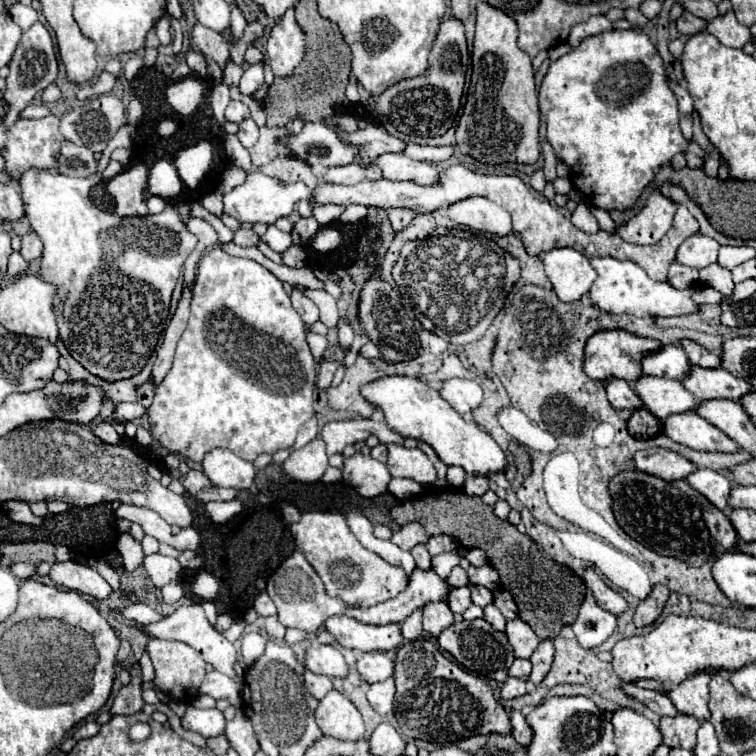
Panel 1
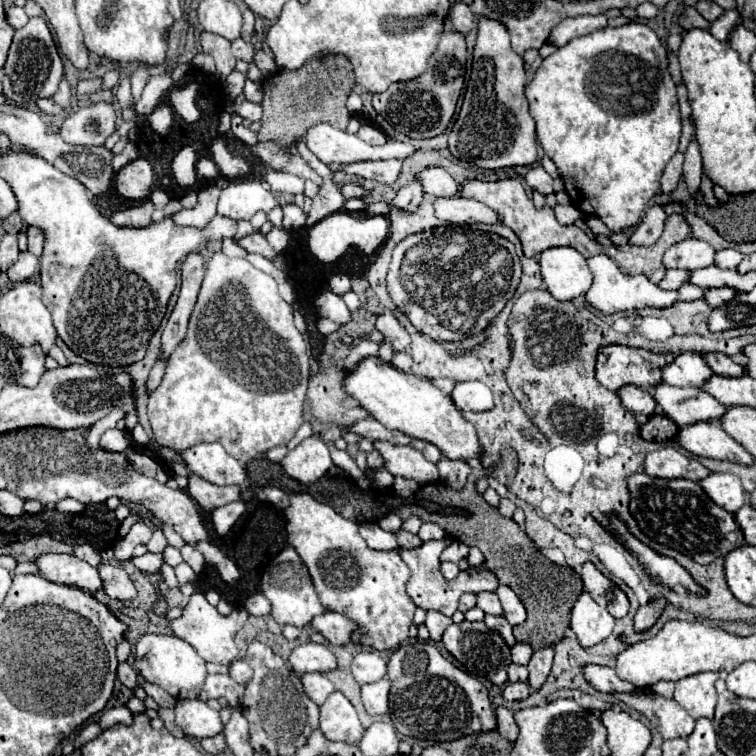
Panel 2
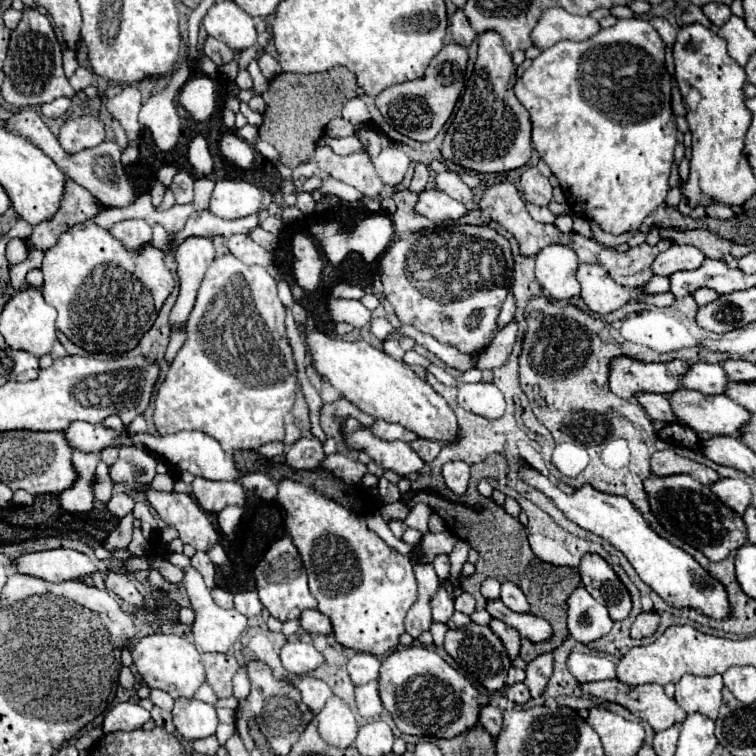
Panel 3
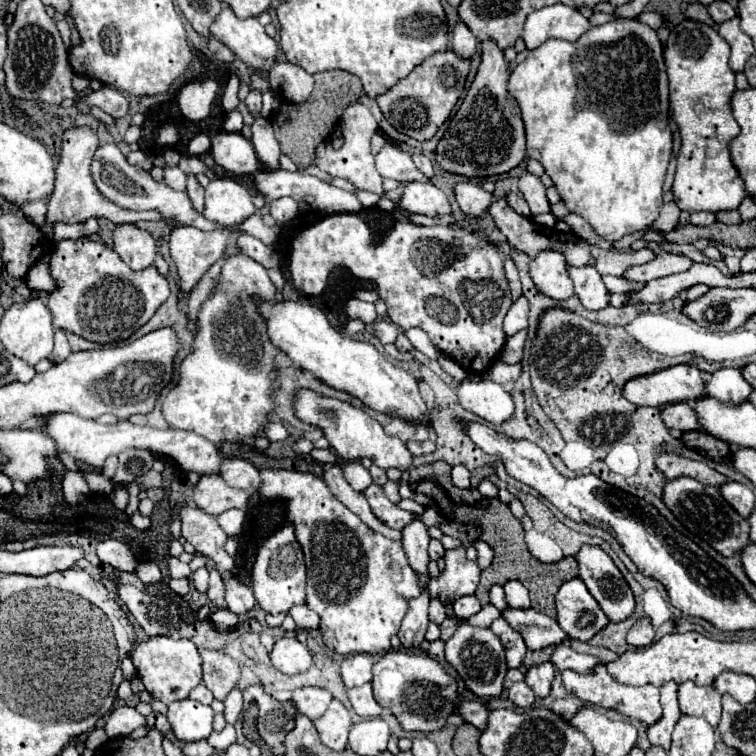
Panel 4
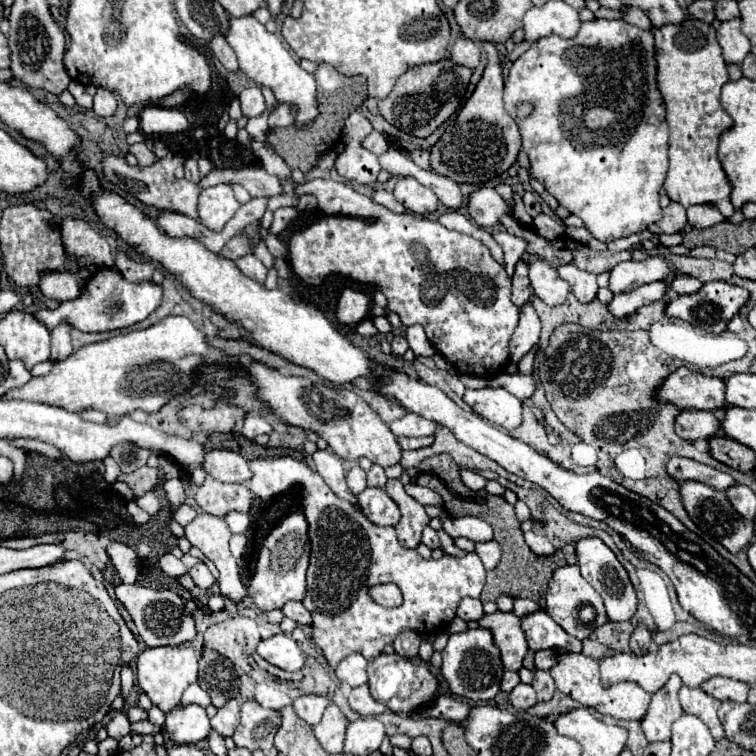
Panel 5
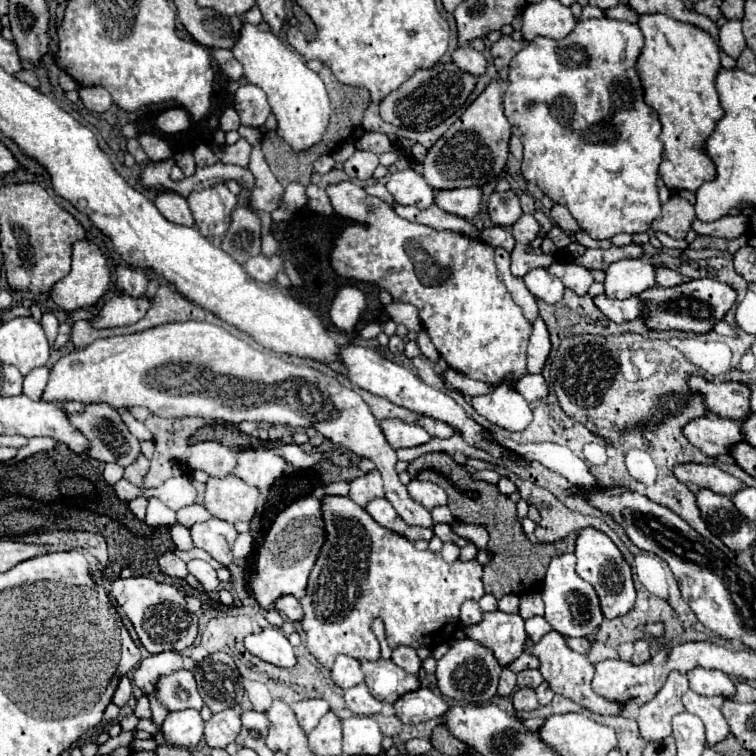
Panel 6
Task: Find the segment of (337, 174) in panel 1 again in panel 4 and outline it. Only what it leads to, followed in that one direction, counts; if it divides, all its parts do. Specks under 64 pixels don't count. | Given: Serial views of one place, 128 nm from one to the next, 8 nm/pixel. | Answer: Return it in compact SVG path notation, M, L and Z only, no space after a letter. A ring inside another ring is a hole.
M386 144L376 154L376 170L382 178L394 178L402 184L408 182L428 182L428 178L414 166L408 152L396 144Z

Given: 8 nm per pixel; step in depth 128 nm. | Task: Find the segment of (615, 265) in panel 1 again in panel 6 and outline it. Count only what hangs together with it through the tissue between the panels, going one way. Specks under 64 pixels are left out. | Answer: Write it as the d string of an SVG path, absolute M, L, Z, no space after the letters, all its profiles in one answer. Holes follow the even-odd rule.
M554 262L550 268L548 268L550 274L558 276L562 280L562 284L570 290L574 290L578 296L584 296L588 292L588 288L592 286L594 278L590 274L590 270L578 266L578 264L562 264L562 262Z

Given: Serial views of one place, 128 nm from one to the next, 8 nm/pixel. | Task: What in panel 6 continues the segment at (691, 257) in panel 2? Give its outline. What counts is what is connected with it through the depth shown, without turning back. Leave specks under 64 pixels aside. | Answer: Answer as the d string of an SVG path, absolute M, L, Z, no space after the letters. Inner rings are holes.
M646 258L618 260L606 270L606 296L608 298L630 298L656 286L656 268Z

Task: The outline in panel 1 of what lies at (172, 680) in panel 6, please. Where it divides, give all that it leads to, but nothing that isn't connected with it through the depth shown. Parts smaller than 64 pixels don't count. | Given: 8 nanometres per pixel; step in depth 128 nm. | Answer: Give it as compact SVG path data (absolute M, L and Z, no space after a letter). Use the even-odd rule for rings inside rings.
M210 670L204 678L204 682L200 684L200 692L212 696L214 700L226 698L230 704L240 706L242 704L242 686L236 684L232 678L224 676L218 670Z

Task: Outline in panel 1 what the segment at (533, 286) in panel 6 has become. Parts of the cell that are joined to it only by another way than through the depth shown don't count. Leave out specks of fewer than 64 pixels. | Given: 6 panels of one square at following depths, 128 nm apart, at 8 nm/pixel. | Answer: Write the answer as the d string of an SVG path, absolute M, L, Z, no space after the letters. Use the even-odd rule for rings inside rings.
M556 248L556 250L546 252L544 254L544 268L546 268L546 276L550 278L550 282L554 286L554 292L564 302L580 300L596 280L596 270L590 266L590 260L574 248Z

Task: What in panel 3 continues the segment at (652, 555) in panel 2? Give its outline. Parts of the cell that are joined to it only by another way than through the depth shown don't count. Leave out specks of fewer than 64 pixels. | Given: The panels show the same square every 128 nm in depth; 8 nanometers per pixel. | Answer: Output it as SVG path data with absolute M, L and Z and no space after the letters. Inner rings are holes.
M530 466L522 468L520 476L530 486L534 486L540 492L544 492L546 496L550 496L554 500L554 504L568 516L568 520L572 520L580 528L590 530L596 536L608 540L616 550L620 550L630 560L630 564L634 566L634 570L638 572L642 582L648 584L670 606L696 608L712 618L720 618L720 616L728 614L728 600L724 596L724 588L720 588L720 584L716 584L716 580L712 580L712 576L708 576L708 572L704 572L696 564L696 560L692 560L690 554L668 544L668 540L656 536L656 532L652 532L648 522L640 516L640 512L624 496L602 494L590 486L582 486L574 494L566 494L558 488L558 484L554 480L550 480L550 476L544 476L536 468L530 468Z

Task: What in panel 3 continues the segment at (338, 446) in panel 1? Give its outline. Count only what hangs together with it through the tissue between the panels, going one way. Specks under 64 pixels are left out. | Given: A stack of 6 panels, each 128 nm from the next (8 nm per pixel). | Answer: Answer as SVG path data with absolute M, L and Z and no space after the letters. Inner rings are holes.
M376 420L376 422L372 424L372 432L374 432L380 440L388 440L388 442L392 442L392 440L412 442L412 440L418 438L414 432L398 426L398 424L388 424L388 422L384 422L384 420Z

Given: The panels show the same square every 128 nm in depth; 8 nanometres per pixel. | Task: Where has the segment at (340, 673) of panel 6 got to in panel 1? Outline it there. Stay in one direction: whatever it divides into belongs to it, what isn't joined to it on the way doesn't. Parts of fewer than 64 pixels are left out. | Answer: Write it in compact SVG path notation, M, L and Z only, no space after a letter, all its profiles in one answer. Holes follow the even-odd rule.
M366 652L360 654L356 668L368 684L384 682L394 674L394 660L386 652Z

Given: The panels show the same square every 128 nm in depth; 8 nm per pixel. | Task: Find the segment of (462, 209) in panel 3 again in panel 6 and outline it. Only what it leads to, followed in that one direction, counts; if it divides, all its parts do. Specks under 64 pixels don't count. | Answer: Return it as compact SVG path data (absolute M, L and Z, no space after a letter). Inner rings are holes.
M414 168L394 172L390 176L386 188L398 204L416 206L420 210L430 208L434 204L434 190L426 184L422 174L414 172Z

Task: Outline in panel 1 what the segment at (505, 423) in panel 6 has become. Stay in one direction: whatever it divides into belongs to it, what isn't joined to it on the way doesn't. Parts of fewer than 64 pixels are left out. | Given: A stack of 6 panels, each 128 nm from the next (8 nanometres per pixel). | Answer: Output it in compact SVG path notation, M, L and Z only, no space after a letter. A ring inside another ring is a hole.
M452 378L446 380L444 386L440 388L440 396L464 418L470 416L470 412L474 408L480 406L482 402L482 388L472 382L472 380L460 380L460 378Z

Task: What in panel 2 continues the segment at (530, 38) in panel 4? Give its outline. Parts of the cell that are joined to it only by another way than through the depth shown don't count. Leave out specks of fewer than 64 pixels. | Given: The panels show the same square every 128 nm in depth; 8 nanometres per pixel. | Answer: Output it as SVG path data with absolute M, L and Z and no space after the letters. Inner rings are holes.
M576 16L576 18L568 18L568 20L562 20L554 30L552 30L552 36L550 36L550 42L554 46L566 46L572 38L576 36L586 36L594 30L602 30L608 26L608 18L606 16Z

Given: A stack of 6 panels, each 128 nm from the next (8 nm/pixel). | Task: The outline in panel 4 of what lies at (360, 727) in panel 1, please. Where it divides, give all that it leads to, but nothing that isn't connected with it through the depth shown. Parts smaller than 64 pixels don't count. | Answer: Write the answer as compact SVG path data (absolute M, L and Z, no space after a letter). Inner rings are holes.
M332 700L324 716L314 722L320 740L332 750L344 750L348 746L348 732L352 728L350 714L340 700Z

